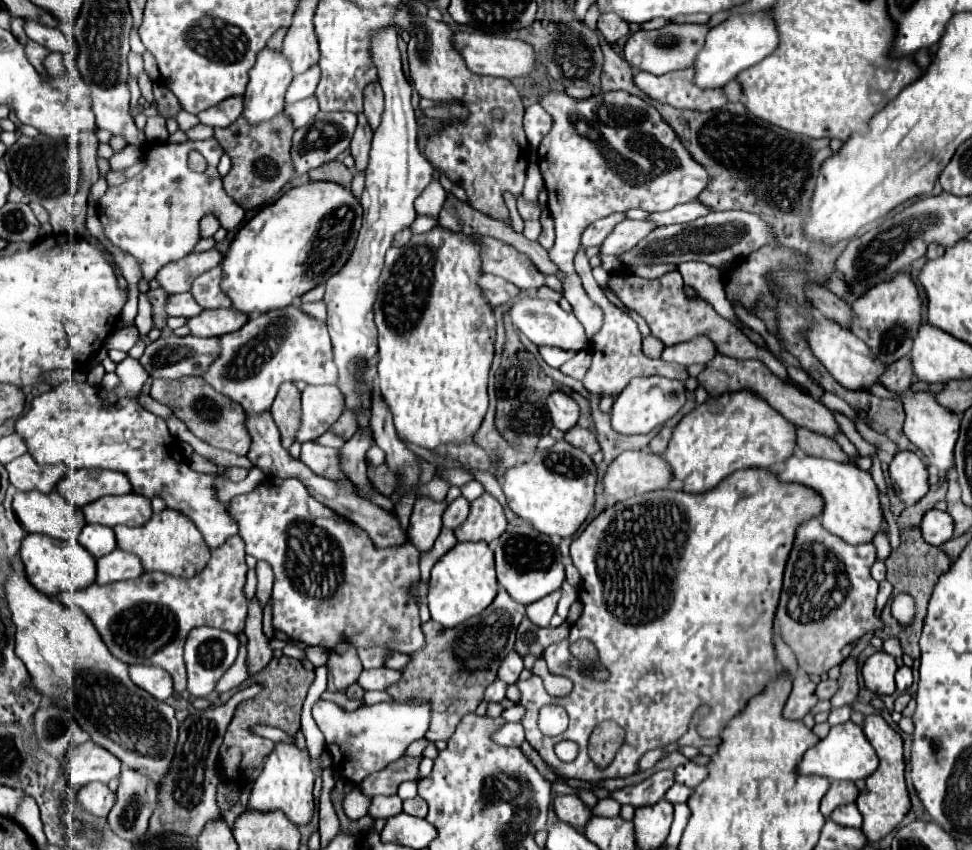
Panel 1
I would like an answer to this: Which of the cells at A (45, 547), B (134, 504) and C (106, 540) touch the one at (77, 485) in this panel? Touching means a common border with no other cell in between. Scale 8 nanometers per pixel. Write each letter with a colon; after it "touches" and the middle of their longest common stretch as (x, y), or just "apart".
A: apart
B: touches (106, 495)
C: apart

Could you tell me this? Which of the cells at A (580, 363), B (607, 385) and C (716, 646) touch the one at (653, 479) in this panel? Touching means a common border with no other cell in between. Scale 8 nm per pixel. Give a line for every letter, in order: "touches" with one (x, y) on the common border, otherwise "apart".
A: apart
B: apart
C: touches (640, 494)

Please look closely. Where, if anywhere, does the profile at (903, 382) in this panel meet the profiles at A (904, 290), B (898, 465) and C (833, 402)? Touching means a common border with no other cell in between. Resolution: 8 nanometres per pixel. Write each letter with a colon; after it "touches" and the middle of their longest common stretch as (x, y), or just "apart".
A: touches (896, 360)
B: apart
C: apart

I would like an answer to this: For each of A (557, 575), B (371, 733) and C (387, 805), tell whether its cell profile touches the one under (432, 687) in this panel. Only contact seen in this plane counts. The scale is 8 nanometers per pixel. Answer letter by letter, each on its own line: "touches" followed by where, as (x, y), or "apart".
A: touches (511, 597)
B: touches (430, 710)
C: apart

